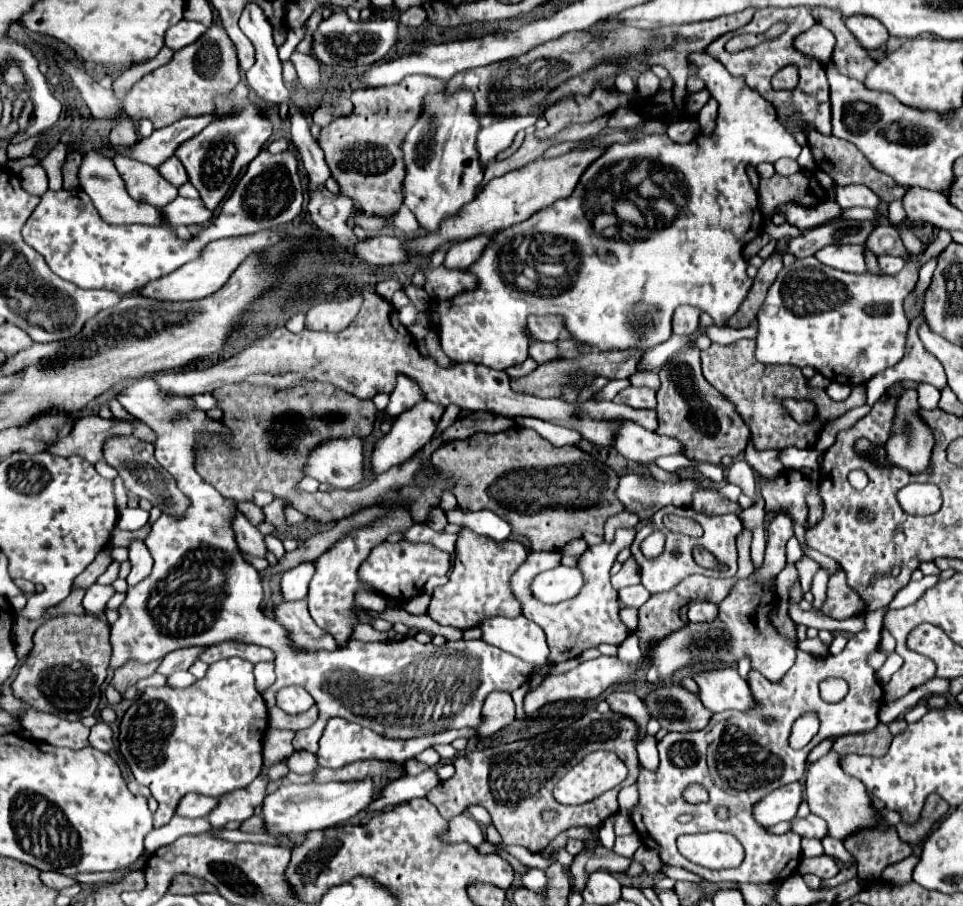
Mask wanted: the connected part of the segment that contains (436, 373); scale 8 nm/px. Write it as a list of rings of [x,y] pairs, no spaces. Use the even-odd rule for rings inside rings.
[[[365,289],[363,305],[353,319],[353,323],[341,333],[321,333],[303,329],[301,333],[291,333],[285,327],[275,329],[263,341],[247,347],[239,355],[219,361],[205,369],[185,369],[153,375],[153,379],[165,391],[177,395],[199,395],[213,393],[227,383],[247,381],[251,385],[271,387],[275,391],[293,389],[299,381],[321,381],[331,383],[359,399],[373,399],[377,393],[391,393],[397,383],[397,375],[411,377],[423,391],[423,397],[441,405],[459,405],[463,411],[497,411],[507,417],[535,417],[549,421],[567,429],[581,433],[583,439],[609,447],[609,427],[597,423],[595,419],[573,419],[569,407],[559,399],[537,399],[531,395],[519,395],[511,391],[509,377],[503,371],[495,371],[475,363],[457,363],[455,367],[443,369],[437,365],[435,357],[423,357],[417,351],[417,343],[397,319],[397,309],[379,297],[375,291]]]

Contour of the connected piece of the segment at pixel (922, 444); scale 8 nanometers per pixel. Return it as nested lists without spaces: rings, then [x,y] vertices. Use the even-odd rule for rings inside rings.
[[[901,419],[897,435],[889,439],[887,451],[893,463],[905,467],[911,473],[919,473],[927,467],[929,455],[933,451],[933,437],[927,427],[921,427],[917,419]]]

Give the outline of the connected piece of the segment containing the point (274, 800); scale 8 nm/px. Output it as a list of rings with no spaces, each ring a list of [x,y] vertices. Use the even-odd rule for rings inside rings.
[[[371,777],[353,783],[307,783],[293,785],[283,783],[275,793],[267,795],[263,801],[263,819],[267,833],[271,835],[305,835],[315,829],[329,829],[343,821],[349,821],[357,813],[365,811],[369,803],[375,801],[375,795],[381,787],[373,785]]]

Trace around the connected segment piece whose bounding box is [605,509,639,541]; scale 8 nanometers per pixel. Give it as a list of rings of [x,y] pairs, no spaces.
[[[623,509],[617,515],[611,515],[607,519],[607,523],[605,523],[605,541],[613,541],[615,529],[619,529],[619,527],[635,527],[635,525],[639,525],[639,518],[627,511],[627,509]]]

